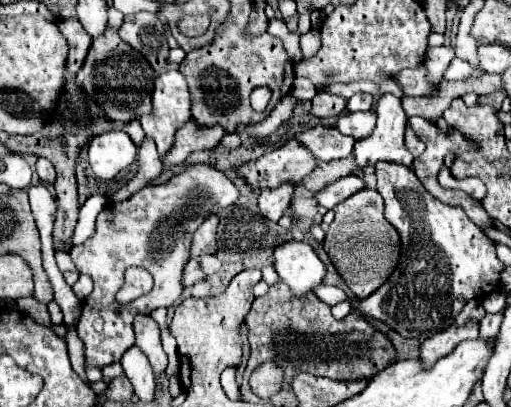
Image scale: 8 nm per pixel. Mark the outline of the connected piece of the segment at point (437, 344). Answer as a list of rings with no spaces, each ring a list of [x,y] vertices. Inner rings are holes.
[[[471,321],[465,327],[451,325],[449,329],[433,335],[431,339],[425,339],[419,345],[419,361],[421,361],[421,367],[423,369],[431,369],[437,359],[449,355],[461,341],[477,339],[477,335],[479,335],[479,327],[477,327],[475,321]]]

